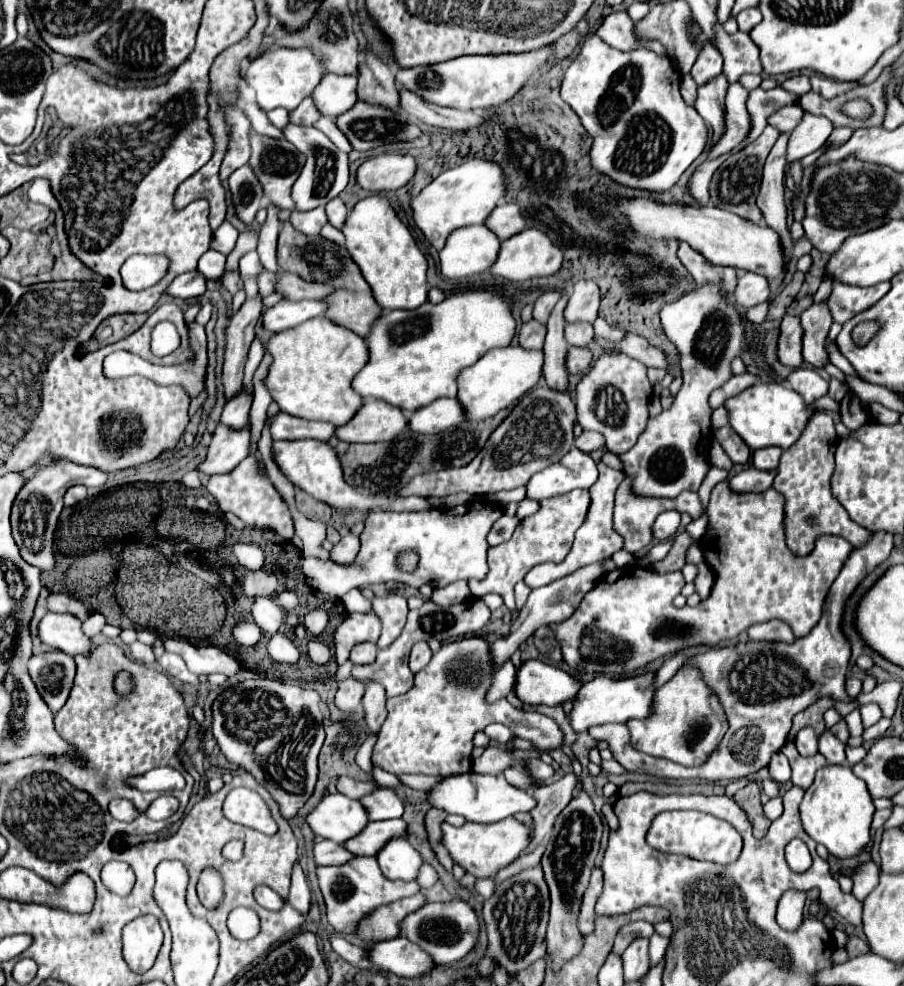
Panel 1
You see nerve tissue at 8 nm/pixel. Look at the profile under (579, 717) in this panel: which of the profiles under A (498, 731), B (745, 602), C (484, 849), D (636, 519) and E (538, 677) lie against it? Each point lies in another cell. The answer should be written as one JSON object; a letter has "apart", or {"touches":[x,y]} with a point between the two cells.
{"A":"apart","B":{"touches":[614,676]},"C":"apart","D":"apart","E":{"touches":[578,692]}}

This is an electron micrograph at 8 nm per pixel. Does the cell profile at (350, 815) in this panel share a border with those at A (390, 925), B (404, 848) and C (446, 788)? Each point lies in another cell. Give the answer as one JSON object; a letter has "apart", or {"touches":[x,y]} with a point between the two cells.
{"A":"apart","B":"apart","C":"apart"}

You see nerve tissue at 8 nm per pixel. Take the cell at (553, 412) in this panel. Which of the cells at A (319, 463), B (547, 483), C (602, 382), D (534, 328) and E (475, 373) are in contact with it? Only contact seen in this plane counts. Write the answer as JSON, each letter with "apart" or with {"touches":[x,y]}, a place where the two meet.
{"A":{"touches":[412,494]},"B":{"touches":[549,465]},"C":{"touches":[575,410]},"D":"apart","E":{"touches":[524,395]}}

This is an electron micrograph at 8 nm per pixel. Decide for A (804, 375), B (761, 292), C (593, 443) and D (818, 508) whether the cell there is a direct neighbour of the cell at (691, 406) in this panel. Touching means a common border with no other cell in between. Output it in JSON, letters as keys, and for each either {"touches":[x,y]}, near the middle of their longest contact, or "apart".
{"A":"apart","B":{"touches":[737,307]},"C":"apart","D":"apart"}

